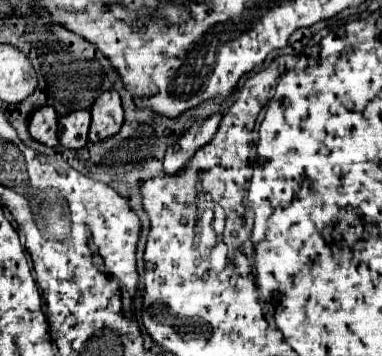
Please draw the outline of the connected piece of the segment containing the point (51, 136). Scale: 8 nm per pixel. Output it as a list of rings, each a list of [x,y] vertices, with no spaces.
[[[49,106],[39,108],[29,122],[29,134],[47,146],[57,146],[59,144],[59,126],[57,126],[57,112]]]

